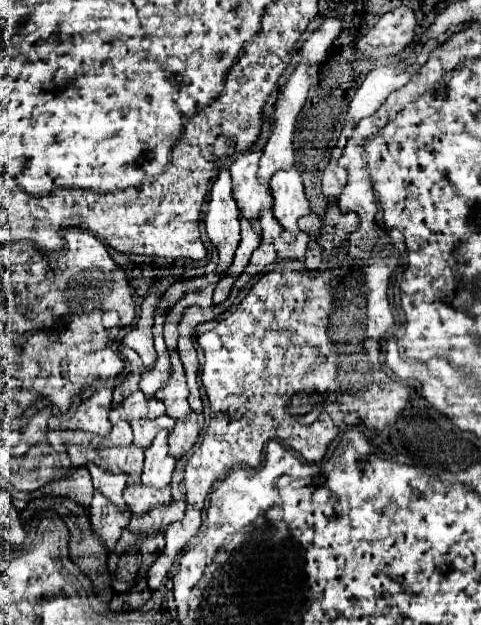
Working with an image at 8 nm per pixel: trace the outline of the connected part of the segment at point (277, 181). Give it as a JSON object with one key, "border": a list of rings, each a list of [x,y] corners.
{"border":[[[296,167],[280,169],[270,181],[274,193],[274,217],[284,225],[288,231],[298,231],[296,221],[310,213],[310,205],[304,197],[302,175]]]}

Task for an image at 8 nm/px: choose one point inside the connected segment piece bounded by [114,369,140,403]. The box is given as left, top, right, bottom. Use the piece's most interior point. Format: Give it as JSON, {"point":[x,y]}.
{"point":[130,383]}

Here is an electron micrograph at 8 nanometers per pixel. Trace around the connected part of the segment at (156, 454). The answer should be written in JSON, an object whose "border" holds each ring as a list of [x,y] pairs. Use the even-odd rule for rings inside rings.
{"border":[[[160,429],[150,447],[146,449],[144,459],[144,471],[142,471],[142,483],[150,487],[166,487],[170,483],[172,471],[176,467],[176,457],[168,453],[168,431]]]}

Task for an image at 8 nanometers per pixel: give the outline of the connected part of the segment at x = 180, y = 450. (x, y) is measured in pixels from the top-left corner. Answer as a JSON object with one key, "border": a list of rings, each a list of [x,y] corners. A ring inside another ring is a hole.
{"border":[[[192,409],[184,421],[176,421],[176,427],[170,431],[170,453],[176,457],[186,455],[190,447],[196,443],[202,425],[204,425],[204,415]]]}

